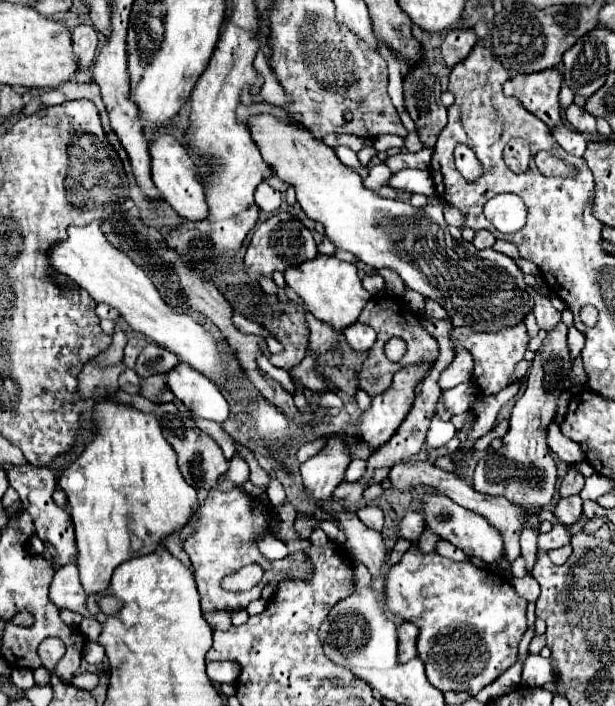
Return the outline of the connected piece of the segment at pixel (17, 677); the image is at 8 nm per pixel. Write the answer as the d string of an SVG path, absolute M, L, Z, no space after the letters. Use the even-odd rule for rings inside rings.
M15 669L15 671L11 673L11 679L15 681L15 685L17 685L19 689L29 689L29 687L35 685L33 673L27 671L27 669Z

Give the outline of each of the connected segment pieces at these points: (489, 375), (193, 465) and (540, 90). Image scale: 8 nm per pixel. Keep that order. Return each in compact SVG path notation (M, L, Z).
M515 325L511 329L499 329L499 333L479 333L479 331L473 331L467 327L455 327L451 331L451 349L457 351L457 347L461 347L471 353L473 363L475 363L473 383L477 385L477 389L483 395L493 395L509 385L511 373L513 373L515 365L523 359L529 339L531 337L529 337L525 325Z
M173 411L171 415L161 417L161 427L163 427L163 437L177 453L177 465L179 465L185 481L189 485L195 485L195 489L215 487L219 477L229 471L229 461L225 459L221 447L207 433L197 429L197 425L191 419L179 419L179 415Z
M545 69L543 73L529 73L529 75L515 75L505 81L503 93L515 97L529 113L539 117L547 127L561 125L561 105L559 105L559 91L561 91L563 75L559 69Z

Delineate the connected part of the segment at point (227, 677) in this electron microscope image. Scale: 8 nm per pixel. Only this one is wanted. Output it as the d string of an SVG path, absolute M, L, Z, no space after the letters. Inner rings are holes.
M211 661L211 663L207 663L207 677L217 685L237 681L239 673L241 673L239 665L231 663L231 661Z

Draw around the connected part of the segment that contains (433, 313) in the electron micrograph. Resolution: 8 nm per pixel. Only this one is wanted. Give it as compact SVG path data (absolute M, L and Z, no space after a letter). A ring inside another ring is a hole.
M425 299L425 315L433 317L433 319L443 319L443 317L447 317L447 311L439 303Z

